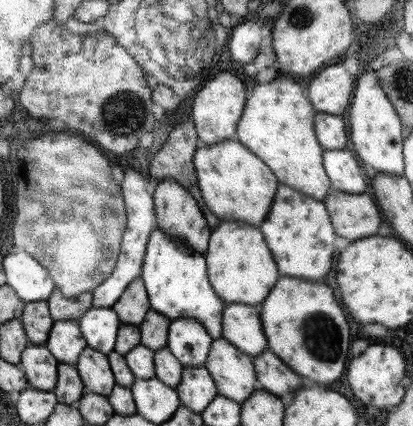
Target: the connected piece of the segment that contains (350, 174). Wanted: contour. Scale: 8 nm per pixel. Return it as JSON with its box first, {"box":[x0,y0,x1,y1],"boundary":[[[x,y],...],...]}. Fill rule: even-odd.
{"box":[322,150,368,194],"boundary":[[[325,150],[322,153],[322,162],[334,189],[346,194],[368,192],[366,178],[348,150]]]}

